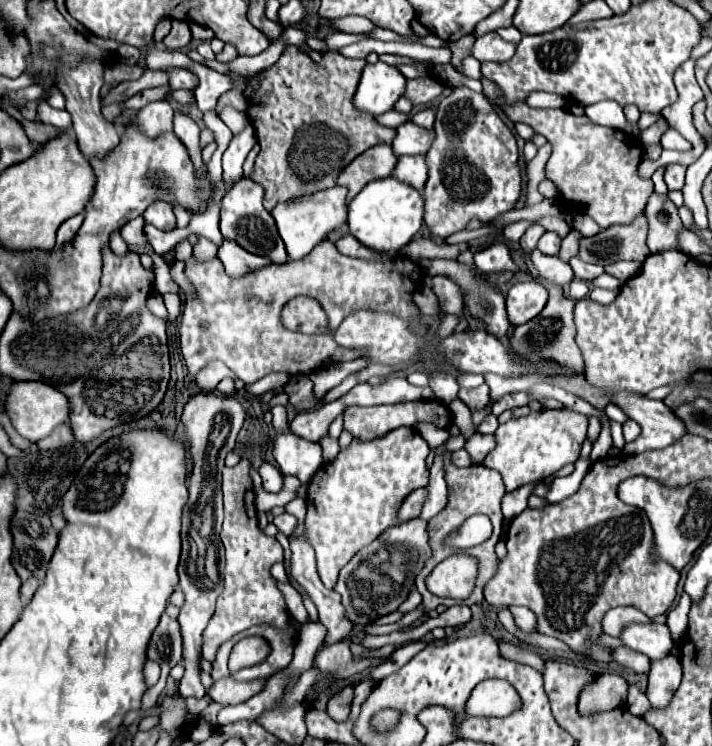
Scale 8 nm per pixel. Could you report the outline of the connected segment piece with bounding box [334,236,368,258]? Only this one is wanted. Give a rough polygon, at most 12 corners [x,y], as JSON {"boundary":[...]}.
{"boundary":[[342,236],[336,244],[344,256],[358,258],[358,250],[368,250],[354,236]]}

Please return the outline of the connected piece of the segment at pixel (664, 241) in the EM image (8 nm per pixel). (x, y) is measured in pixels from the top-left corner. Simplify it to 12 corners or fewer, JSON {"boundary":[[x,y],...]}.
{"boundary":[[668,196],[646,204],[652,254],[678,250],[682,220]]}

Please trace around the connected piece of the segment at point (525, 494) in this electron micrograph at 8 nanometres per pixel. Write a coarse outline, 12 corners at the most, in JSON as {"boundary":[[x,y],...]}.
{"boundary":[[544,480],[526,484],[502,498],[504,518],[510,520],[526,508],[534,488]]}

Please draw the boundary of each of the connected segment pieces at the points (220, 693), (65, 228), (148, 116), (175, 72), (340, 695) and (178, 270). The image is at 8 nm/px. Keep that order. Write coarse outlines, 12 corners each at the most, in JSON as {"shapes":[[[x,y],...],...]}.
{"shapes":[[[226,676],[212,684],[208,696],[232,706],[254,696],[266,678],[236,682]],[[84,212],[58,228],[56,244],[70,242],[82,226]],[[168,100],[146,104],[132,122],[156,136],[172,130]],[[170,68],[170,88],[192,90],[198,84],[192,72]],[[352,686],[328,700],[328,714],[344,722],[350,714]],[[176,260],[170,268],[172,279],[184,293],[194,288],[184,274],[185,263]]]}

